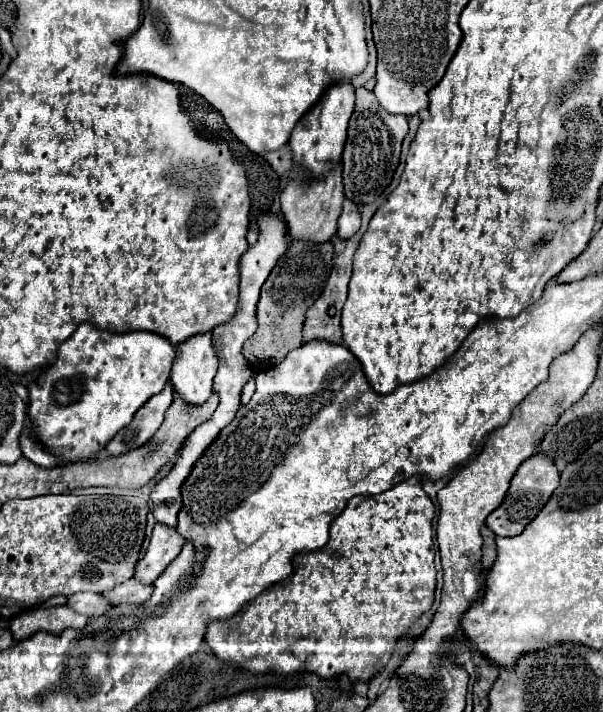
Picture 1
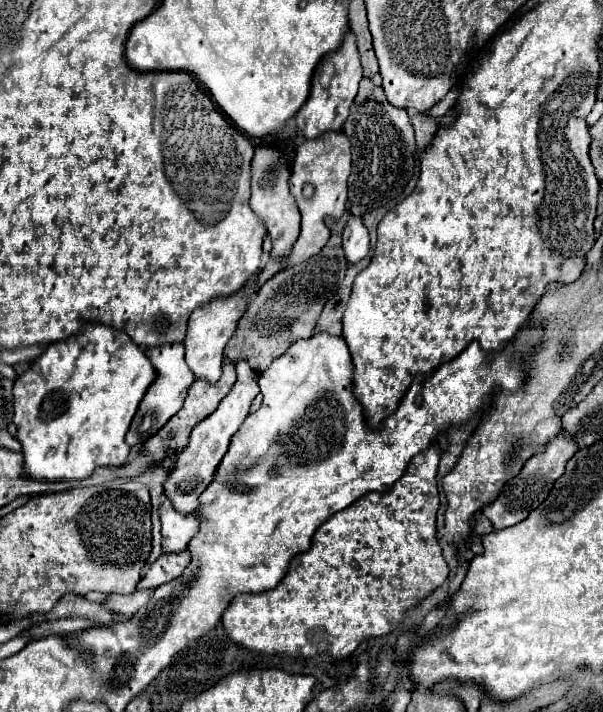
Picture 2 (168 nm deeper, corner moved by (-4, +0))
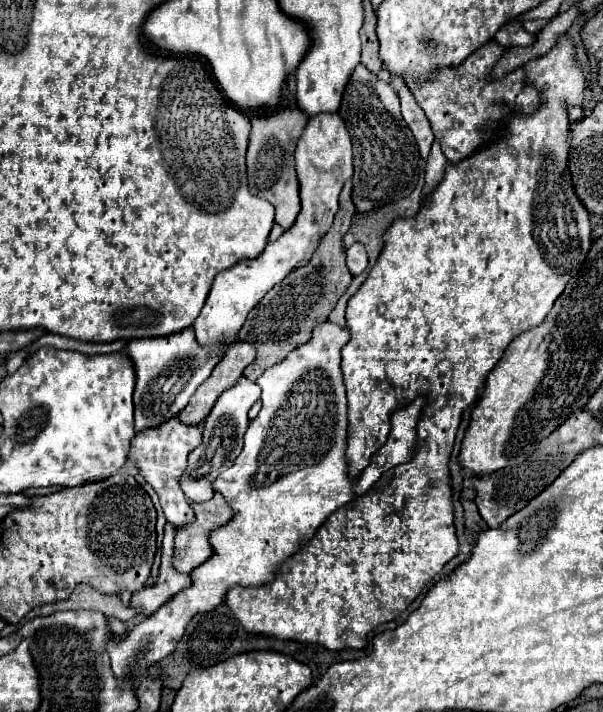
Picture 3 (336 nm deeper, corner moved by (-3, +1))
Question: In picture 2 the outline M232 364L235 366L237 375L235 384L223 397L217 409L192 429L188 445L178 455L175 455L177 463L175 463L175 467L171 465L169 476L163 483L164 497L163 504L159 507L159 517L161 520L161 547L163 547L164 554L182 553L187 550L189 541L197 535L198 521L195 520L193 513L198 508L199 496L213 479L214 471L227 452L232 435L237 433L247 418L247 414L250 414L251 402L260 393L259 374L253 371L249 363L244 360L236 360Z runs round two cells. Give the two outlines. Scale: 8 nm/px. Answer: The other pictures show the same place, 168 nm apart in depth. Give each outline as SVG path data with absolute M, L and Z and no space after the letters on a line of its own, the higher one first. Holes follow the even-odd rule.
M236 360L232 364L235 366L237 375L235 384L229 393L223 397L217 409L192 429L188 445L178 455L175 455L174 458L177 459L177 463L175 463L175 467L171 465L169 476L163 483L163 498L169 499L179 514L193 514L197 510L199 496L202 491L205 491L210 480L213 479L214 471L227 452L232 435L237 433L247 418L247 414L250 414L251 402L260 393L258 387L259 374L253 371L249 363L244 360Z
M163 498L159 507L161 522L161 547L164 554L180 554L187 550L189 541L199 531L198 521L193 514L179 514L169 499Z

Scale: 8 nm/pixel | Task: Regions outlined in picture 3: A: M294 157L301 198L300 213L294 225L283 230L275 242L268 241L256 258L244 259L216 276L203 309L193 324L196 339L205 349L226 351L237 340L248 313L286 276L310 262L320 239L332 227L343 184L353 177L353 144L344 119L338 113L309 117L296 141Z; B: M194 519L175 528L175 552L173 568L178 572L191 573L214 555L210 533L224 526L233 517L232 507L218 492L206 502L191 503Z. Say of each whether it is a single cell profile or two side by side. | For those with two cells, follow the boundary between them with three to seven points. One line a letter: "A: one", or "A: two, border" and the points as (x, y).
A: one
B: one

